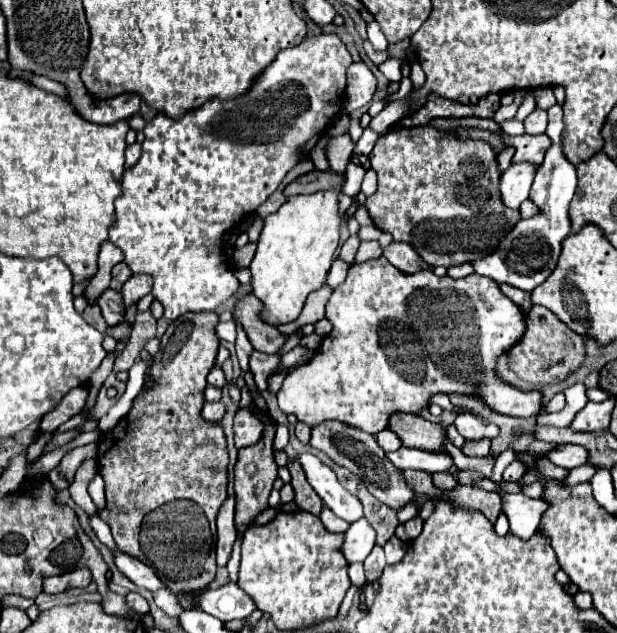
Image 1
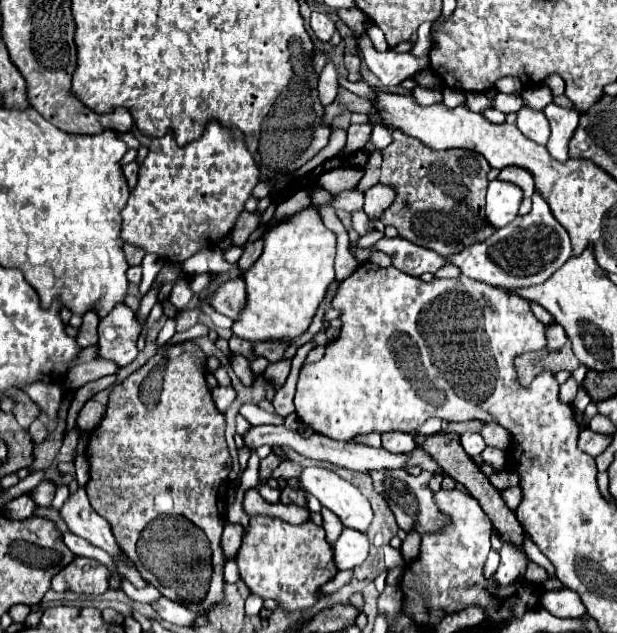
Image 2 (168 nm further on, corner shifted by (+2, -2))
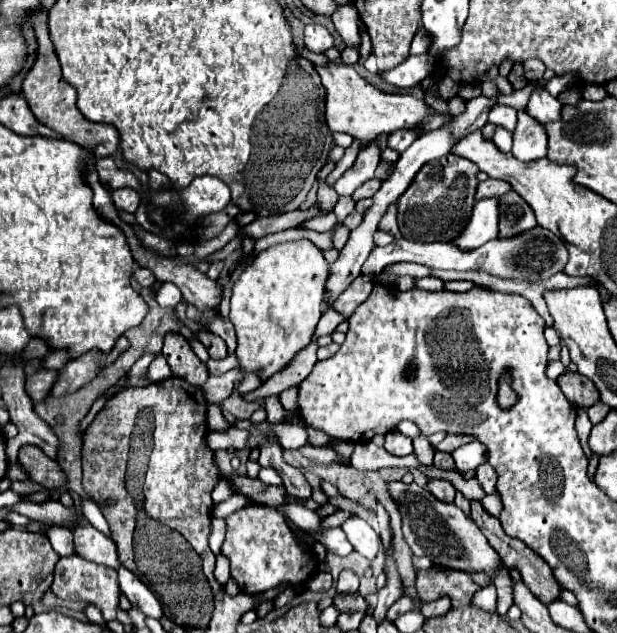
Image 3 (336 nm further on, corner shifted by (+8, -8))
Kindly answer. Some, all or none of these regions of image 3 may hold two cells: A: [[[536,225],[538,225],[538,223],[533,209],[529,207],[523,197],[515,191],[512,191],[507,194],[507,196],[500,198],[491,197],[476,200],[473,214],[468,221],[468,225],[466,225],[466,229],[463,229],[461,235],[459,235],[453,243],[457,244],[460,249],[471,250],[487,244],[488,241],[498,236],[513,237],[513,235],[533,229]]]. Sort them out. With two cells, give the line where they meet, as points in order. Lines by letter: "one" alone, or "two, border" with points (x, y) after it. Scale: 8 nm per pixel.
A: two, border (499, 198), (499, 217), (498, 235)

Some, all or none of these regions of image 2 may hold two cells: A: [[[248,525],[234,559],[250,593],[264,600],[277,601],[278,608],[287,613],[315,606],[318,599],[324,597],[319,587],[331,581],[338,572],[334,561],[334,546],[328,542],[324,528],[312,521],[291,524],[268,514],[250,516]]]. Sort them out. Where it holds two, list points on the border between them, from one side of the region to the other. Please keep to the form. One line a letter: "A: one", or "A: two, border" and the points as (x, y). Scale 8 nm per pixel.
A: one

